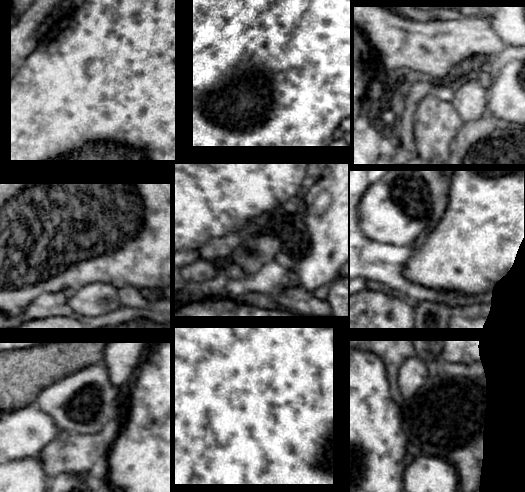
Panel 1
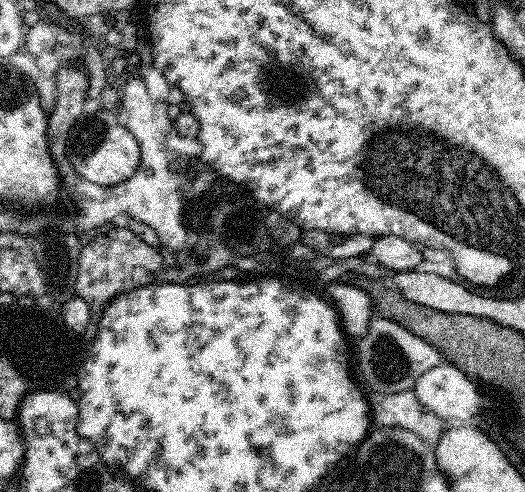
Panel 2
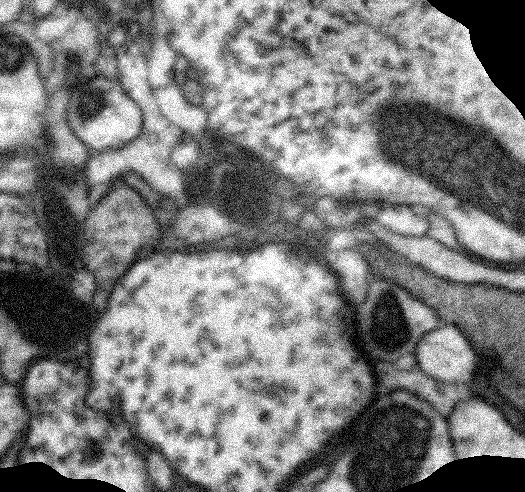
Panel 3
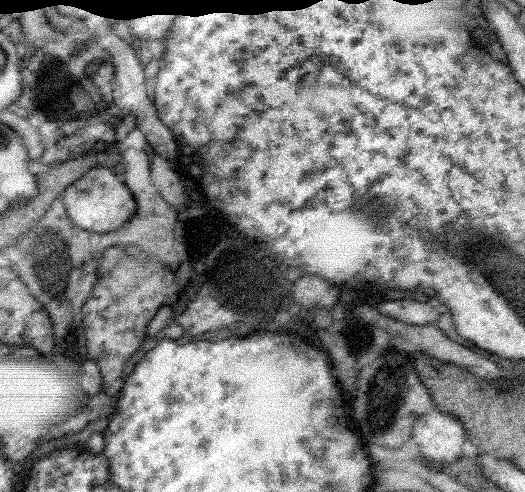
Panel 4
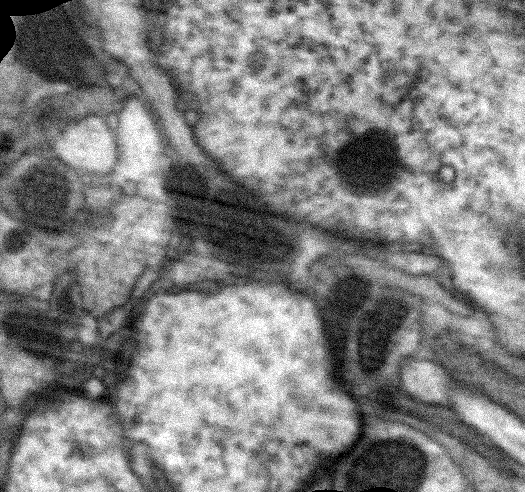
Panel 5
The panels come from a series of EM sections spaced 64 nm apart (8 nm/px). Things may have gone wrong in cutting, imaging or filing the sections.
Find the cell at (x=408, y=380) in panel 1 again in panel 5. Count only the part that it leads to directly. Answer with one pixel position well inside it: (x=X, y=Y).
(x=89, y=334)

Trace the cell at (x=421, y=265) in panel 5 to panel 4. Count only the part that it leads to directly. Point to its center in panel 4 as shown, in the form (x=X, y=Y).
(x=416, y=313)

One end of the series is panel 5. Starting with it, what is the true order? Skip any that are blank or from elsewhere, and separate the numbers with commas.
5, 4, 3, 2, 1

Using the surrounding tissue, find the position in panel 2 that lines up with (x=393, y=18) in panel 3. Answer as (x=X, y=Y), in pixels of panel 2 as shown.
(x=390, y=52)

